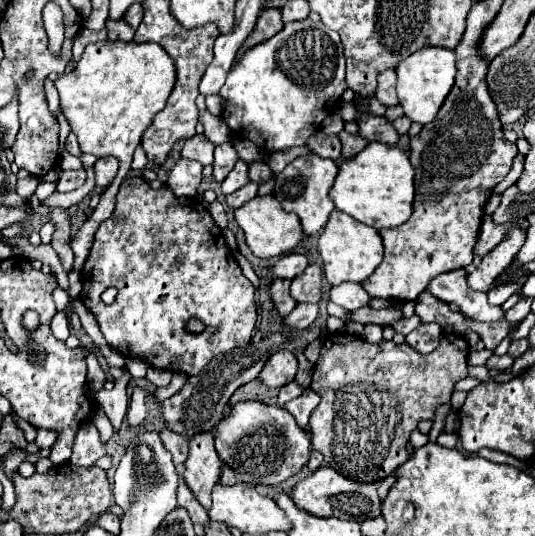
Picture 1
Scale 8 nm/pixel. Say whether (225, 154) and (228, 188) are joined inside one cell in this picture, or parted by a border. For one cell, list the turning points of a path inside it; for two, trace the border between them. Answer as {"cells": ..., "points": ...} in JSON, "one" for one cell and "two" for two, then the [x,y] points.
{"cells":"two","points":[[222,183],[223,180],[225,180],[225,178],[229,175],[229,172],[233,170],[235,164],[238,162],[238,159]]}

